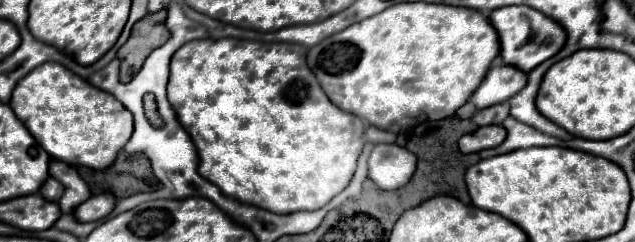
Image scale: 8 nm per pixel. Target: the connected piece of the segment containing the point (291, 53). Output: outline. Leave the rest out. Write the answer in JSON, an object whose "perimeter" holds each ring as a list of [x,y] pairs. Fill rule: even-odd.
{"perimeter":[[[203,38],[183,44],[171,58],[169,102],[197,146],[201,158],[199,174],[219,186],[225,196],[277,214],[289,214],[325,206],[351,182],[365,144],[365,124],[361,118],[331,104],[309,70],[305,56],[307,48],[299,44]]]}

